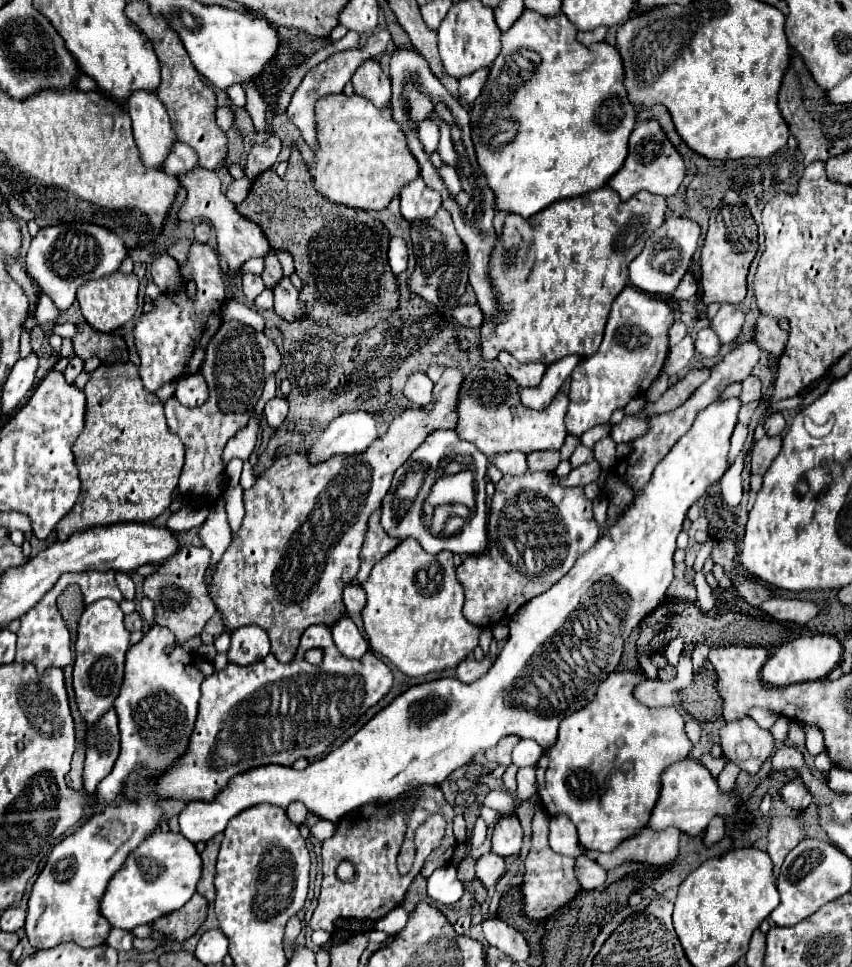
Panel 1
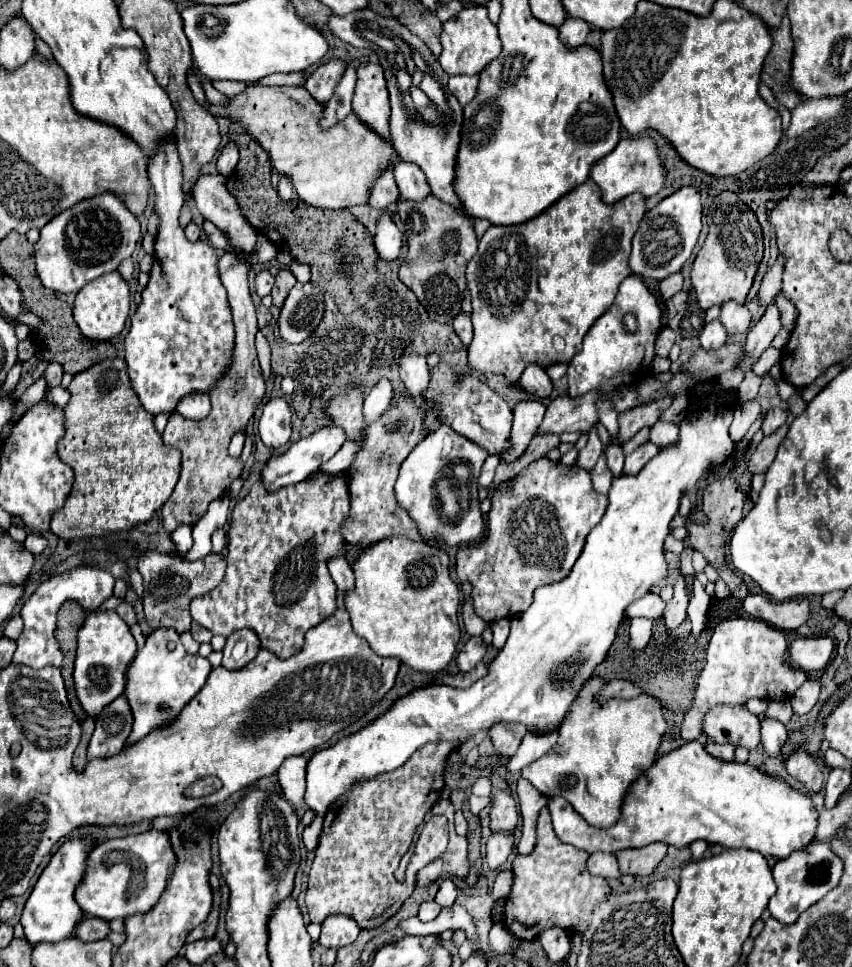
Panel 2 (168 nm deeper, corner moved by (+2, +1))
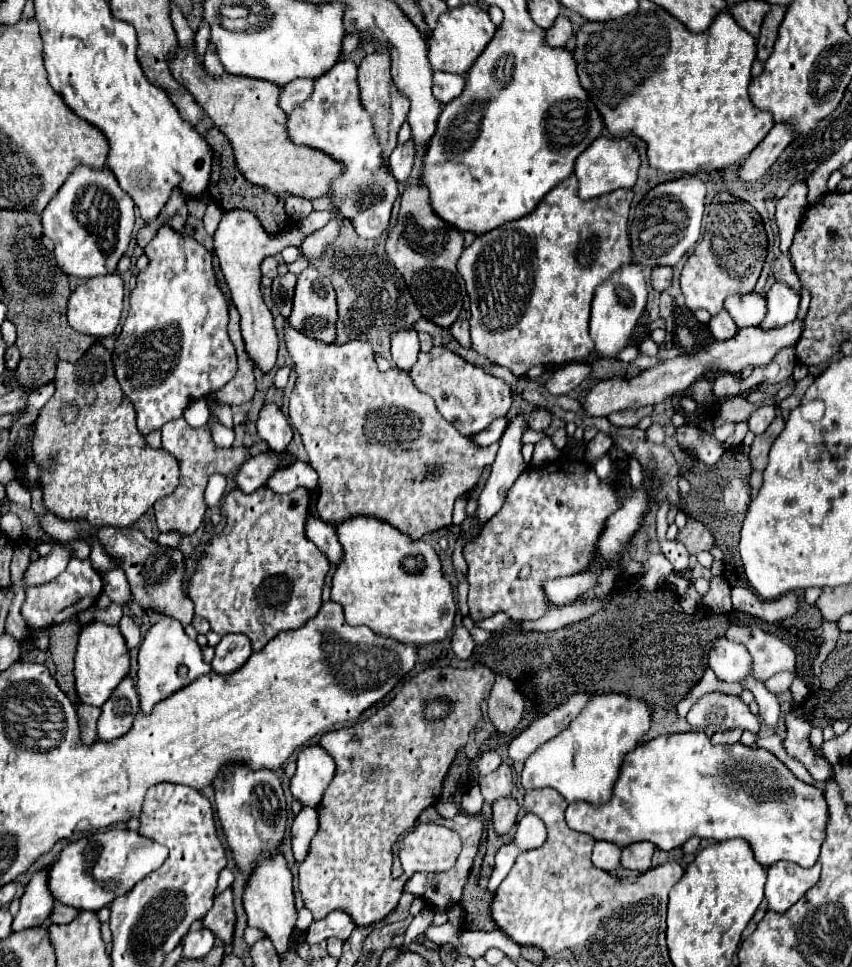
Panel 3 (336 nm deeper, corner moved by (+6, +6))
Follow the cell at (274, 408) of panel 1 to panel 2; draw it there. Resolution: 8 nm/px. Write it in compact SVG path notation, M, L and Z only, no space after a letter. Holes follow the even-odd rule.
M282 397L270 399L264 405L260 425L258 425L264 445L272 447L272 449L286 445L290 441L290 435L292 435L292 423L290 421L292 421L290 405Z

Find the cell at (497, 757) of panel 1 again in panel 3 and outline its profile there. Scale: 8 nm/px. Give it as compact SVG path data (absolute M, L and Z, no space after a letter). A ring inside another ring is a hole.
M496 676L496 682L488 698L488 716L494 728L500 734L512 732L522 718L522 710L524 710L524 700L516 684L508 676Z

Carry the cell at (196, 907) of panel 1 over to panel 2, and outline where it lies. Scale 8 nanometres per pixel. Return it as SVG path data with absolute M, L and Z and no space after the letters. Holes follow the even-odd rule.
M220 901L214 903L214 909L208 915L208 919L204 923L200 923L196 929L192 929L192 933L188 935L186 941L190 943L190 941L204 939L204 937L214 937L216 935L216 929L218 929L218 917L220 917Z

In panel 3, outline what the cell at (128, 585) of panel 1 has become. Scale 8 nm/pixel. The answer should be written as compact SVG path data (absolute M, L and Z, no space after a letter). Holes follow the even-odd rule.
M110 570L104 574L104 594L110 596L112 602L126 604L130 600L130 586L124 570Z

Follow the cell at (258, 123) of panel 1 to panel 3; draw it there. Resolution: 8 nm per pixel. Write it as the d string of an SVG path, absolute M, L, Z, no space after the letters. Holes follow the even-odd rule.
M206 52L204 68L206 68L206 72L208 72L210 76L214 76L214 78L224 76L224 66L222 66L222 64L216 60L216 56L212 56L212 52Z

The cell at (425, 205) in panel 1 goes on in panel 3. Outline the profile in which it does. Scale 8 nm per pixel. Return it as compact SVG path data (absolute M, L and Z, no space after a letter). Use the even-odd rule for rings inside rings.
M408 140L406 144L396 146L390 156L390 172L396 178L396 182L404 184L408 180L412 164L414 164L414 152L412 152L412 140Z

